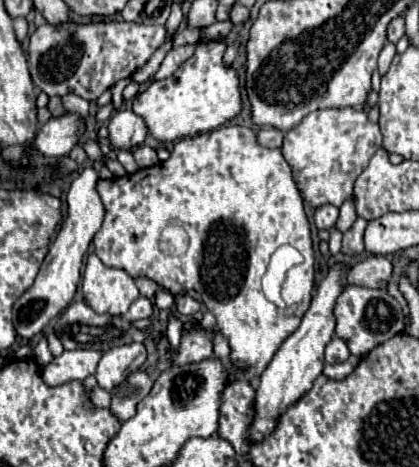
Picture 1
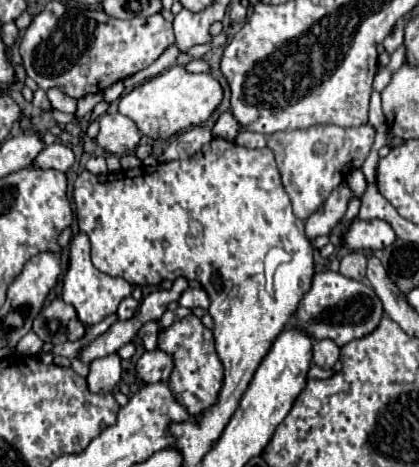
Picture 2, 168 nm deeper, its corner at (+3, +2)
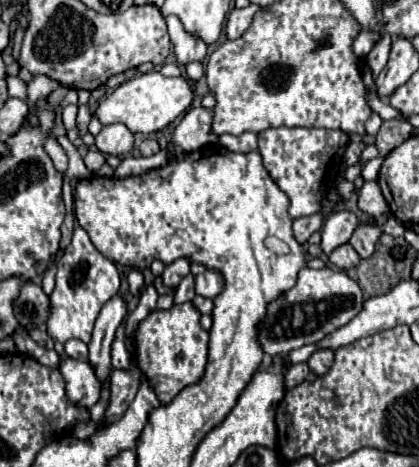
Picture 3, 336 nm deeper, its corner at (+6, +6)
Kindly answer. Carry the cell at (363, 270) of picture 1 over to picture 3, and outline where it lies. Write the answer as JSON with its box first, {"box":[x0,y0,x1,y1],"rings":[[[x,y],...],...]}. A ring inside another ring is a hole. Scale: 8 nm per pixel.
{"box":[328,243,360,271],"rings":[[[344,243],[344,245],[336,247],[336,249],[328,255],[328,259],[330,259],[330,263],[332,263],[332,265],[336,265],[338,269],[348,271],[348,269],[352,269],[352,267],[356,267],[356,265],[358,265],[360,255],[356,253],[356,249],[352,249],[352,245],[350,245],[350,243]]]}

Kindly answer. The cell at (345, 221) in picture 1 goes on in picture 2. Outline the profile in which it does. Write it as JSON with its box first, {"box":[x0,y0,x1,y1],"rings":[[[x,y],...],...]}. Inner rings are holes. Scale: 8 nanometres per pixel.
{"box":[347,169,367,197],"rings":[[[355,169],[355,171],[351,171],[351,173],[349,173],[349,177],[347,177],[347,185],[349,185],[349,189],[351,189],[353,197],[361,197],[361,195],[367,191],[365,175],[363,175],[359,169]]]}

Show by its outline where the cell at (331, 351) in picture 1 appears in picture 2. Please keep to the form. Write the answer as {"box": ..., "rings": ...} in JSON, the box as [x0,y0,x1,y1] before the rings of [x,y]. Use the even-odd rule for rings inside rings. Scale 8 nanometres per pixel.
{"box":[313,339,339,369],"rings":[[[321,339],[313,343],[313,363],[315,365],[323,369],[331,369],[335,367],[337,361],[339,361],[339,347],[335,345],[335,341]]]}

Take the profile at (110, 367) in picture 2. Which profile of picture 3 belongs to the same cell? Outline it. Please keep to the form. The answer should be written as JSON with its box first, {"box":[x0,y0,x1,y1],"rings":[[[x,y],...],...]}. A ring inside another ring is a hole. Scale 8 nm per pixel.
{"box":[60,359,100,409],"rings":[[[66,359],[60,363],[60,373],[66,381],[66,393],[72,403],[88,409],[100,399],[100,383],[88,361]]]}

